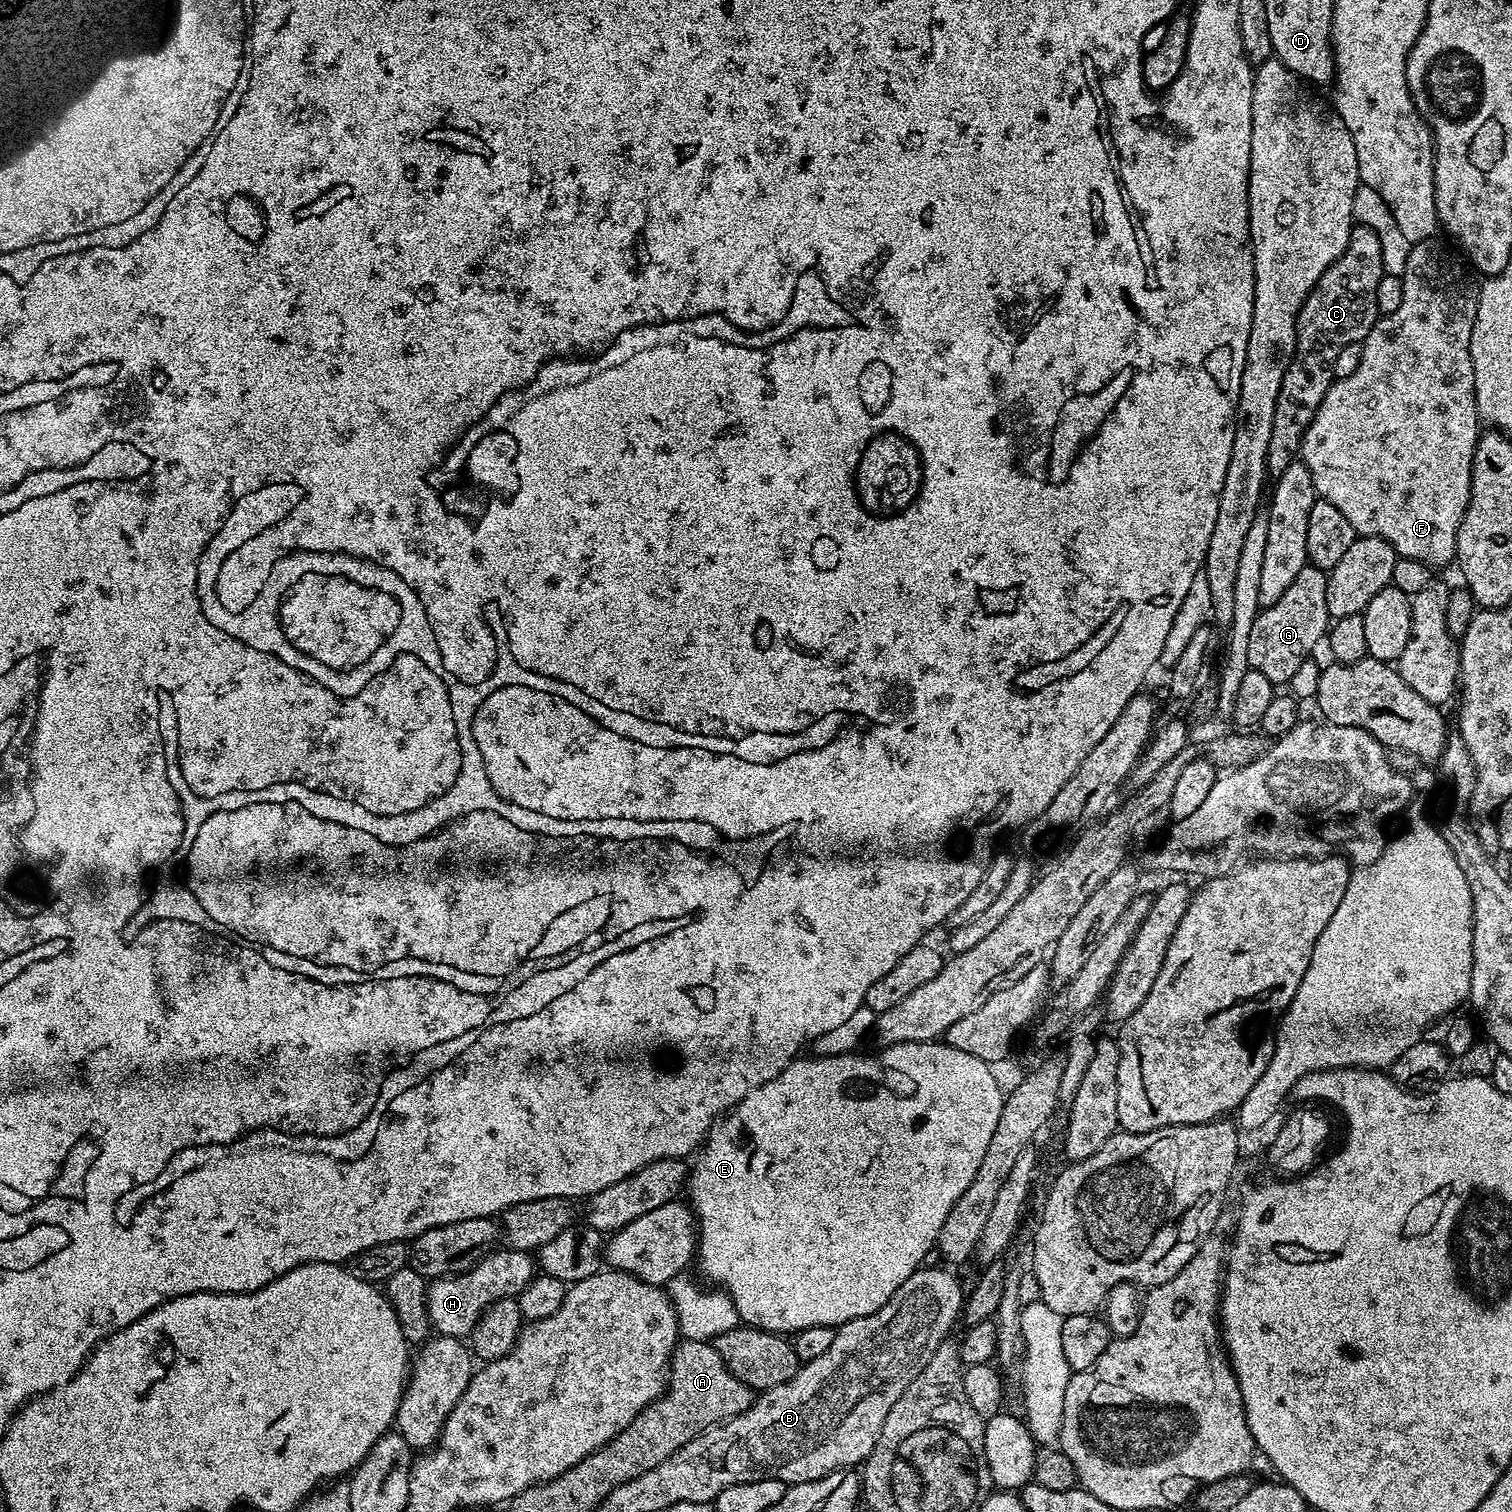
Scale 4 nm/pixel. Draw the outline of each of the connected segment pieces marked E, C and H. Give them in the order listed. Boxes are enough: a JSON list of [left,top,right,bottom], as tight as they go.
[[686,1042,1005,1334],[1268,227,1386,478],[427,1248,535,1337]]

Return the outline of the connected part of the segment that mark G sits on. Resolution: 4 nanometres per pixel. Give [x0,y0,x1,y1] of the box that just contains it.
[1248,566,1330,686]

